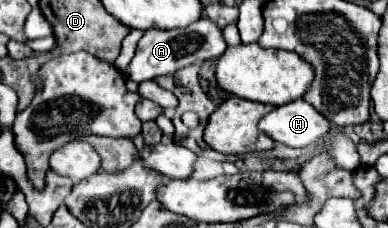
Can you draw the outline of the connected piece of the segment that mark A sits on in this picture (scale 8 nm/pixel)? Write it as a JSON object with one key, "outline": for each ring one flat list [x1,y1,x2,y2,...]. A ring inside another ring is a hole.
{"outline":[[201,18,201,20,193,22,191,26,177,28,177,30,147,30,145,36,139,40,135,58,131,60,125,74,127,74,127,78,131,78,135,82,155,80,159,76,175,74,175,70,181,70,195,62,217,58,225,52,225,48,227,48,227,44,221,36,221,30,209,18]]}

